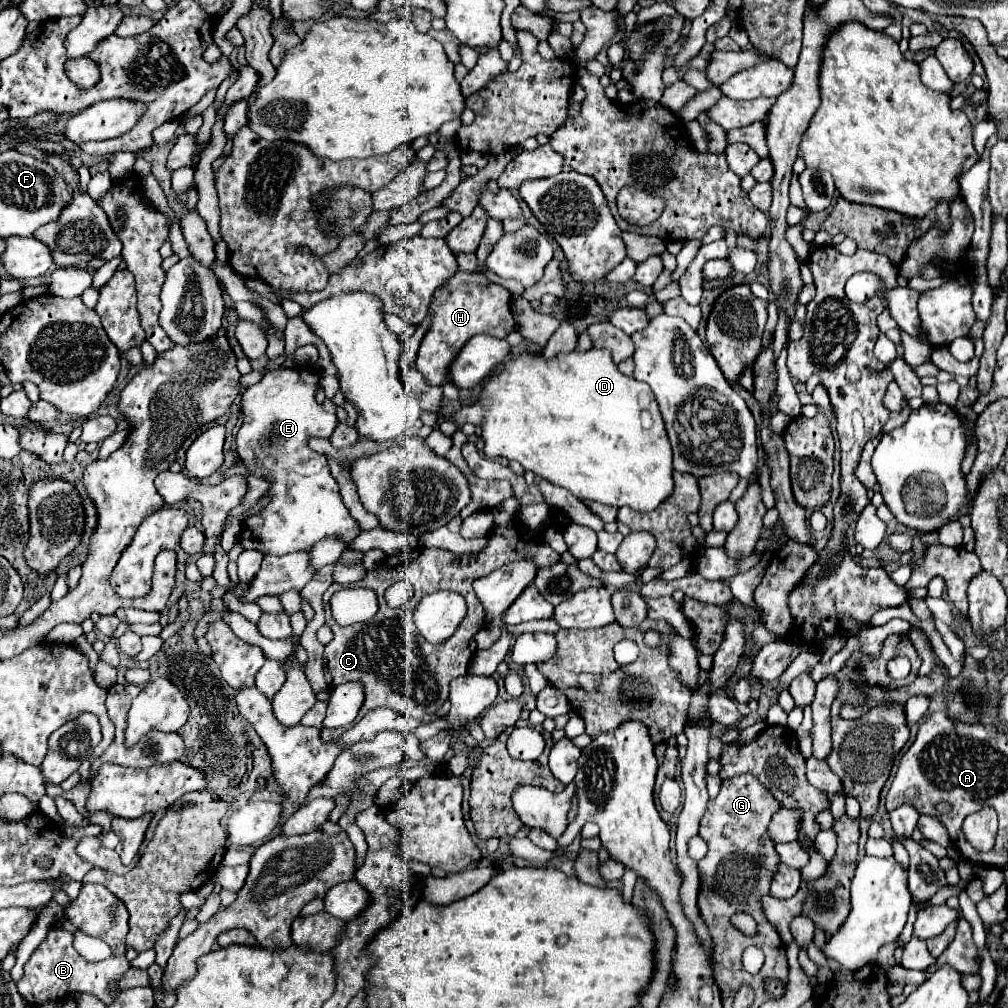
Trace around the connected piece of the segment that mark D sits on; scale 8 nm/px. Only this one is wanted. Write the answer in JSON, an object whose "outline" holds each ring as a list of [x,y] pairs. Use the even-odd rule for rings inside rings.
{"outline":[[[524,350],[504,362],[504,366],[484,382],[476,404],[462,408],[454,420],[460,426],[466,422],[482,426],[483,451],[490,458],[504,456],[516,460],[536,476],[570,490],[580,500],[596,500],[618,508],[630,506],[638,512],[656,510],[656,506],[672,494],[674,482],[672,448],[652,390],[644,382],[624,376],[608,350],[574,350],[556,354],[552,360],[544,360],[538,352],[540,350],[530,354]],[[644,412],[650,414],[650,426],[646,426],[642,418]]]}

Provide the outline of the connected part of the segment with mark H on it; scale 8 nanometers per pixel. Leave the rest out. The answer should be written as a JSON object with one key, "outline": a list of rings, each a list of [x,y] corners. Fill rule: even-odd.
{"outline":[[[456,272],[452,278],[442,284],[428,306],[430,312],[430,326],[420,342],[416,368],[422,372],[428,382],[436,382],[436,386],[442,386],[448,382],[448,362],[456,358],[460,348],[476,334],[490,334],[496,338],[506,338],[508,332],[516,328],[512,318],[512,306],[510,306],[510,292],[484,278],[482,274],[470,274],[470,272]]]}

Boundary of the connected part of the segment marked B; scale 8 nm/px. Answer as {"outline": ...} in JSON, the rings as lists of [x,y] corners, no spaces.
{"outline":[[[50,926],[44,942],[34,950],[32,958],[26,962],[24,980],[20,980],[18,990],[22,998],[32,1006],[44,1004],[50,1000],[64,1000],[72,994],[82,994],[82,992],[90,992],[96,998],[100,998],[104,1004],[110,1004],[118,996],[118,992],[110,990],[110,984],[118,980],[128,968],[130,968],[130,962],[126,960],[126,956],[112,956],[112,960],[106,960],[106,962],[84,960],[74,948],[74,934],[62,928]]]}

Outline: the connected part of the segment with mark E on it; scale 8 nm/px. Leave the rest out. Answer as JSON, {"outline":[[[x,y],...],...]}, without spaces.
{"outline":[[[298,366],[290,370],[278,368],[266,372],[258,384],[246,388],[246,392],[242,394],[240,410],[244,414],[244,422],[236,434],[236,454],[240,462],[248,468],[248,472],[270,482],[270,488],[266,492],[270,502],[258,514],[248,516],[244,520],[244,528],[240,534],[240,544],[244,548],[256,548],[264,554],[284,556],[288,552],[310,552],[318,540],[328,536],[338,536],[344,542],[352,542],[360,534],[358,522],[350,516],[348,508],[342,502],[340,488],[330,476],[328,460],[308,448],[310,438],[328,438],[334,432],[334,426],[338,424],[336,408],[318,404],[314,400],[318,378],[320,374],[312,366]]]}

